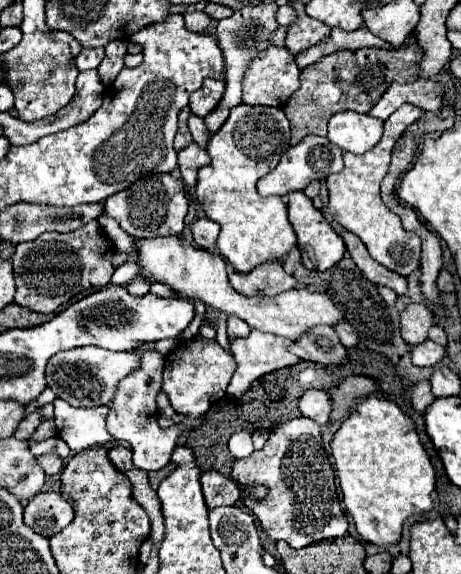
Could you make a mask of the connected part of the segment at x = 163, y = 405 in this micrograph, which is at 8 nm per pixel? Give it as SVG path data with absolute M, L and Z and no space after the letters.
M160 391L160 395L158 395L158 411L160 411L160 417L166 417L166 419L170 419L170 417L176 417L178 413L170 407L170 401L168 401L168 397Z

